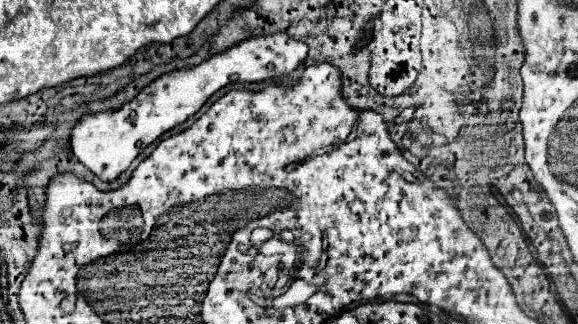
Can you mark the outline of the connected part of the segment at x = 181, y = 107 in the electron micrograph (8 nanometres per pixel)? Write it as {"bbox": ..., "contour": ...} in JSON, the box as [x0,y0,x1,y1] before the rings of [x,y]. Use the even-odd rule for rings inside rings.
{"bbox":[71,32,307,182],"contour":[[[281,32],[247,38],[245,42],[239,42],[237,46],[211,56],[199,66],[159,76],[155,82],[143,88],[133,102],[119,110],[107,110],[81,118],[81,122],[71,132],[73,154],[99,180],[113,182],[129,168],[131,160],[135,160],[141,150],[163,136],[167,130],[183,124],[223,86],[237,82],[237,78],[239,82],[261,82],[265,78],[291,74],[305,60],[305,56],[307,44]],[[131,112],[137,114],[135,122],[131,120]]]}

